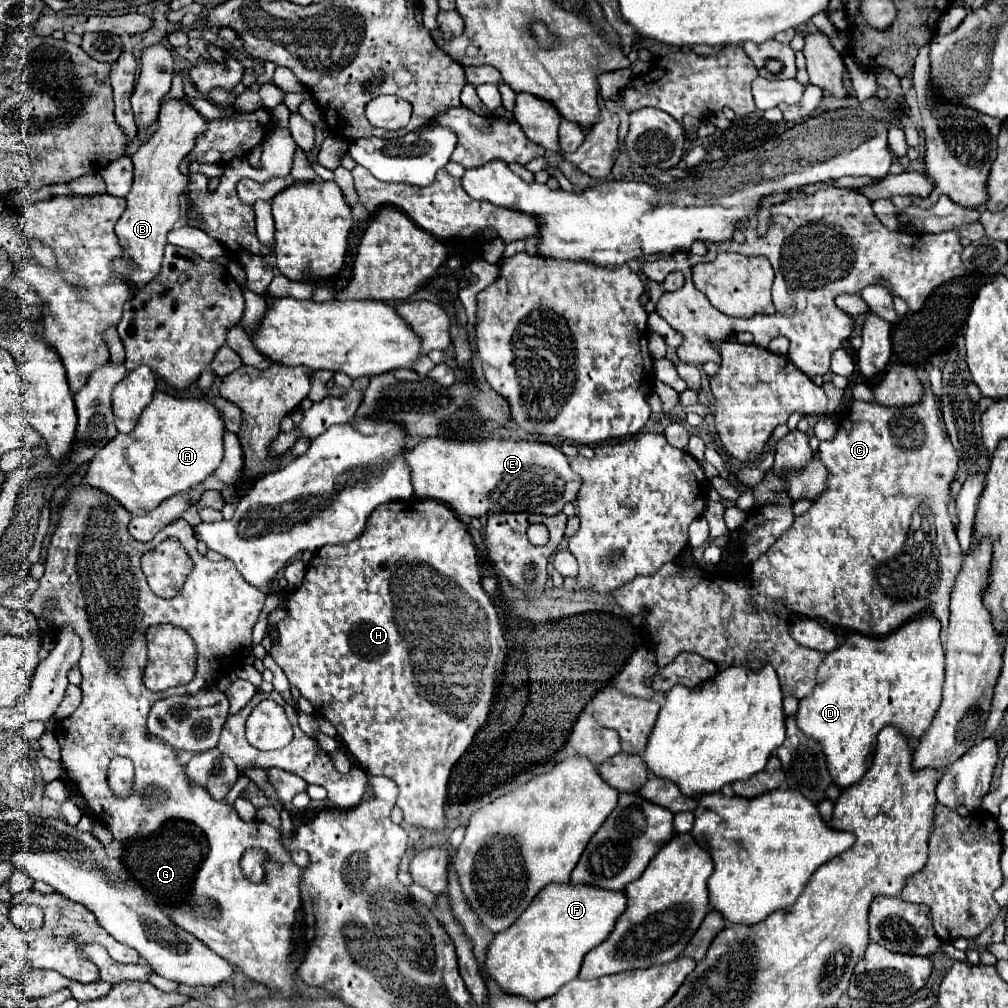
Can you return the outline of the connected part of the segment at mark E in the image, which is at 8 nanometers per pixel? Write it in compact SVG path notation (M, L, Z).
M424 438L414 448L404 450L402 456L410 466L414 496L448 504L462 522L502 510L548 516L558 514L564 504L574 500L580 488L580 476L568 466L564 452L544 442L512 442L496 438L458 442Z

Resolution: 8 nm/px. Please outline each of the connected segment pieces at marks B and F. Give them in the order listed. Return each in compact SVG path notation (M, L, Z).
M168 98L160 108L158 130L132 156L134 184L126 196L128 206L122 218L116 222L116 236L124 248L124 254L136 262L136 268L128 268L124 266L124 262L116 262L114 270L122 280L132 280L136 286L144 286L160 272L164 246L168 244L166 234L180 220L180 196L188 186L188 176L182 174L178 166L196 146L196 138L204 134L206 126L206 118L194 106L190 106L182 98Z
M572 882L562 884L548 884L536 898L530 902L530 906L522 912L522 916L504 932L498 932L488 946L488 958L486 958L486 972L492 976L500 988L504 988L508 994L518 994L528 1000L542 1000L548 996L554 996L564 984L574 980L580 972L584 956L600 946L608 934L612 934L616 926L616 918L624 912L624 892L618 890L600 890L598 886L572 886Z

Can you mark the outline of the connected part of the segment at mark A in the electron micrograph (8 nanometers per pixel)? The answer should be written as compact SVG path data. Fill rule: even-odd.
M156 390L154 400L142 412L136 428L128 434L118 434L116 438L112 438L112 442L108 442L108 446L96 452L96 458L92 458L84 474L84 482L114 496L134 516L146 514L166 498L178 492L186 492L204 482L220 466L224 456L224 432L224 418L220 410L206 398L176 398L172 394Z

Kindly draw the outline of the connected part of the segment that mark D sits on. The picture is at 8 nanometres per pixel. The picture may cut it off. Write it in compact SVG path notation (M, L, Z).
M924 612L884 638L848 634L836 650L826 654L822 666L818 668L818 684L814 694L800 700L796 718L800 730L820 742L826 754L828 770L832 772L832 778L838 786L846 788L866 774L874 758L876 736L886 724L898 726L910 740L918 740L928 730L940 706L940 692L944 682L944 648L940 630L940 620L934 614Z

